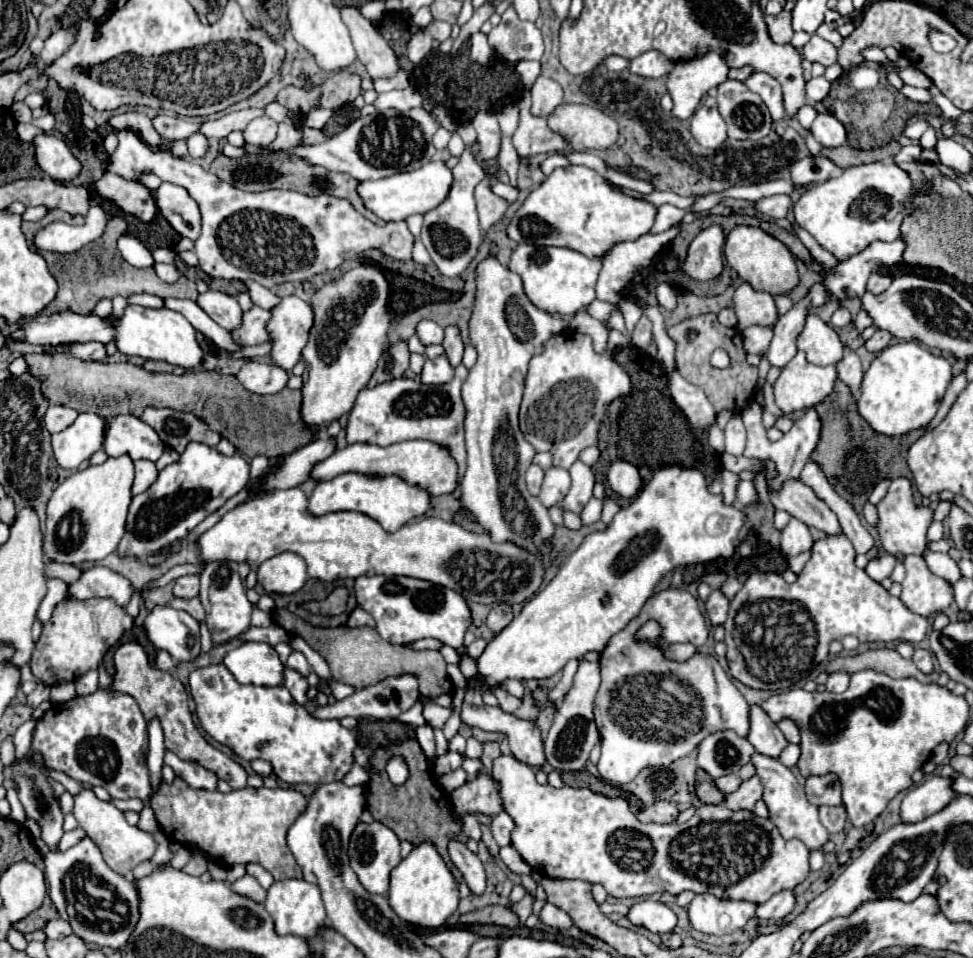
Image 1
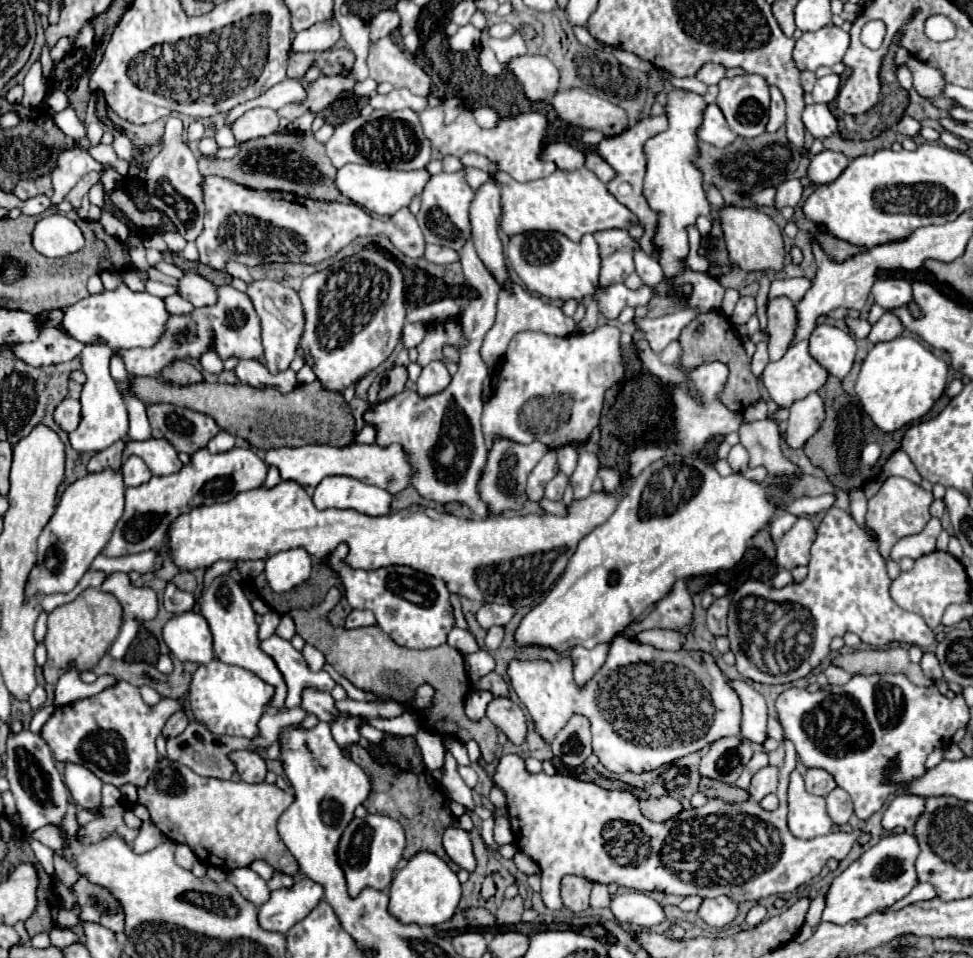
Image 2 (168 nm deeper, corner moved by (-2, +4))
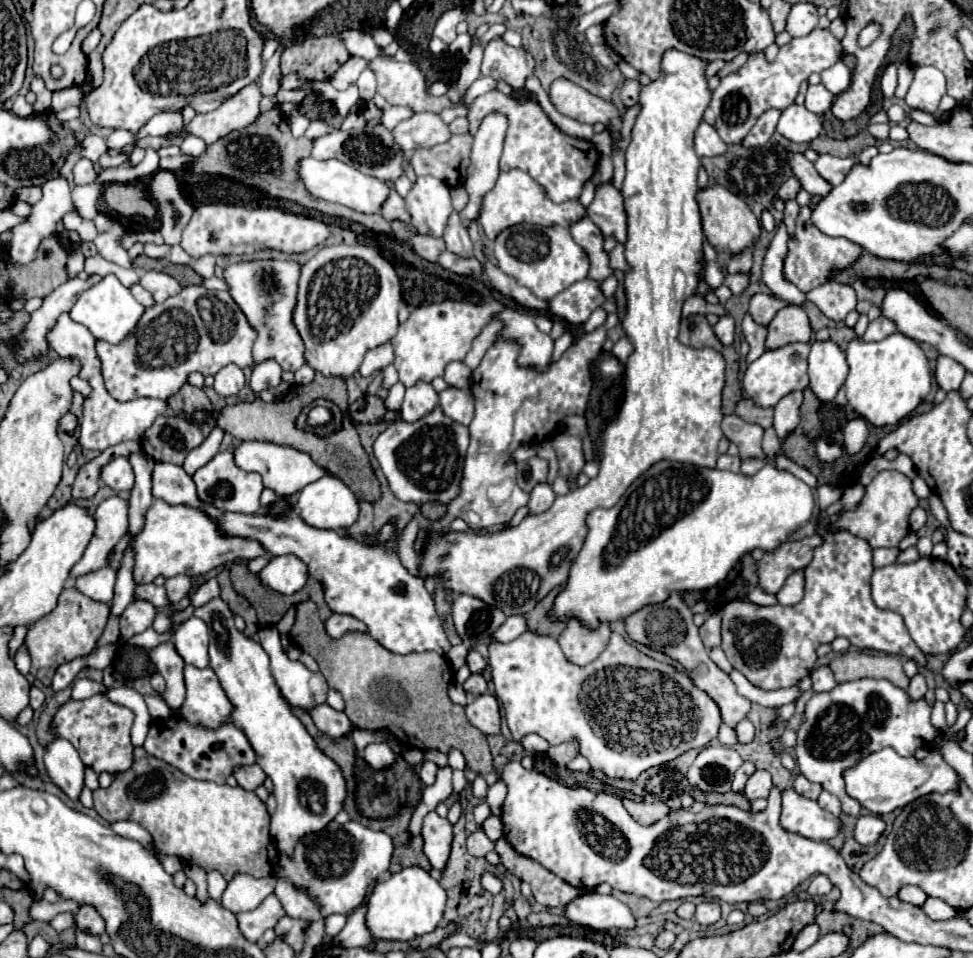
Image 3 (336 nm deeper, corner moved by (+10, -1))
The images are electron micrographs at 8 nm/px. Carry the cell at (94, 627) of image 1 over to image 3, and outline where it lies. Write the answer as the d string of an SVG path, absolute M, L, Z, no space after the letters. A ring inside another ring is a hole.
M74 587L64 589L60 593L56 609L52 613L44 615L44 619L40 619L40 623L34 623L28 629L26 645L28 645L28 653L32 657L30 673L48 687L50 679L60 663L74 661L78 657L86 657L88 653L94 651L98 639L104 633L108 615L110 615L110 607L106 603L100 603L100 601L94 601L94 599L82 595Z

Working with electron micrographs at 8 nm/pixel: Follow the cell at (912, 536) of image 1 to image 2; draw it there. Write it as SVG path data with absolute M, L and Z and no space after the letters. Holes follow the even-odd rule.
M890 476L882 488L878 490L876 496L872 496L868 500L868 514L866 514L866 526L872 528L878 534L878 542L880 542L880 554L884 558L888 558L892 546L910 534L918 534L922 532L922 528L926 526L926 522L930 520L930 504L932 504L932 492L922 490L918 484L900 478L900 476Z

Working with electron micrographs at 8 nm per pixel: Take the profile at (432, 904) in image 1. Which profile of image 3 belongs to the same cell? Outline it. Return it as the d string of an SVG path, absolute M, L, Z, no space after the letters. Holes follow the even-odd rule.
M406 867L400 873L390 875L390 879L380 881L374 887L374 893L368 901L368 915L366 925L378 939L390 941L410 941L418 935L426 935L434 931L442 919L446 905L446 891L444 887L430 877L428 871L422 867Z

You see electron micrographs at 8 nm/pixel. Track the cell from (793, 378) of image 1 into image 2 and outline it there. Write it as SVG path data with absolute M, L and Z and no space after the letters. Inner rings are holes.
M802 340L792 344L780 360L768 362L768 366L762 372L762 384L768 390L770 398L784 408L790 408L792 402L806 398L812 392L818 392L826 384L826 378L828 378L828 372L810 356L808 342L802 342Z

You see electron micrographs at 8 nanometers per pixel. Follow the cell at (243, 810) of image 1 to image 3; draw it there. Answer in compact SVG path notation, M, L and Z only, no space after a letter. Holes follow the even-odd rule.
M142 747L134 749L134 765L128 771L114 775L108 789L100 787L94 791L94 809L108 823L126 819L142 825L152 835L156 851L176 855L186 865L198 865L204 871L220 871L226 881L230 881L236 873L248 873L252 877L268 877L276 873L280 853L268 833L270 815L266 811L266 803L258 799L254 791L246 791L240 785L230 787L212 781L196 781L166 761L148 755Z

